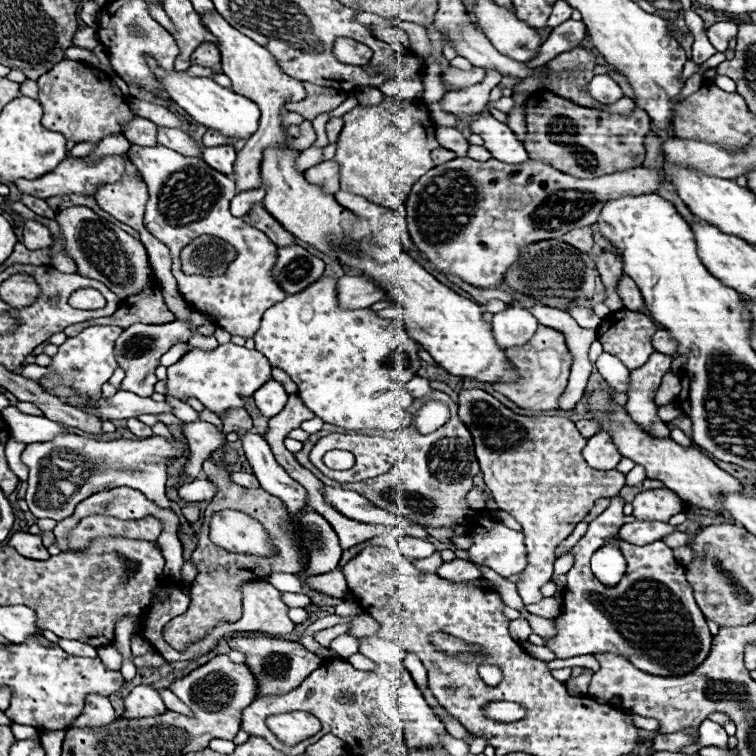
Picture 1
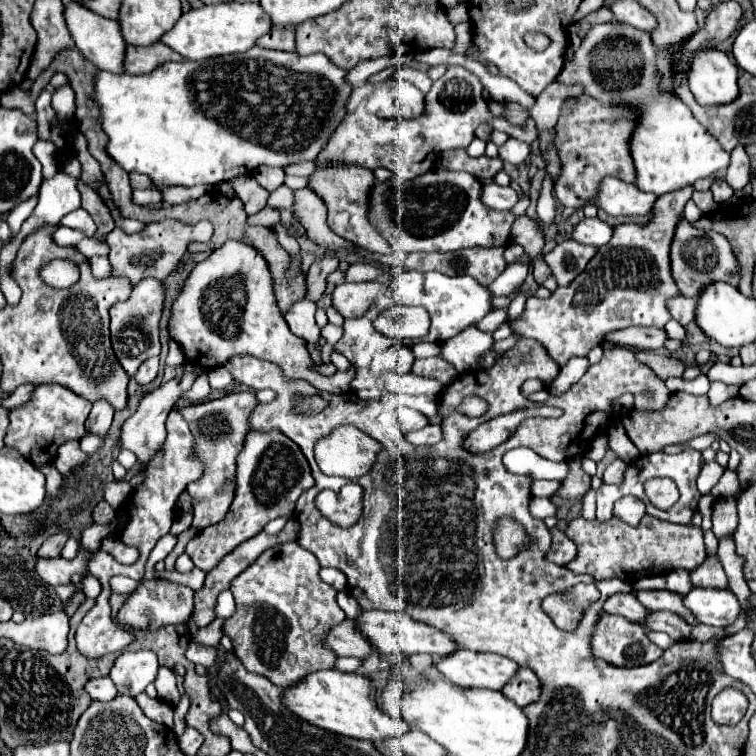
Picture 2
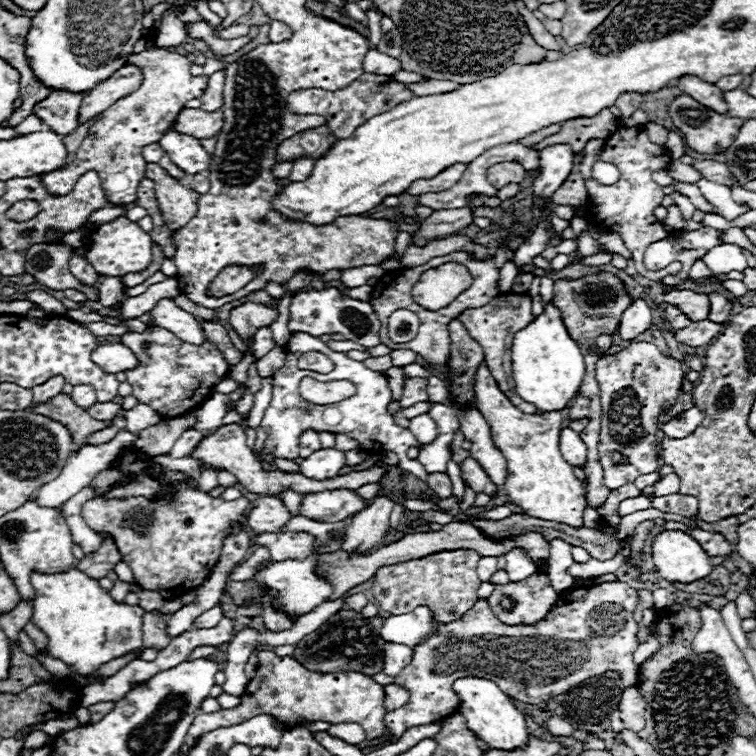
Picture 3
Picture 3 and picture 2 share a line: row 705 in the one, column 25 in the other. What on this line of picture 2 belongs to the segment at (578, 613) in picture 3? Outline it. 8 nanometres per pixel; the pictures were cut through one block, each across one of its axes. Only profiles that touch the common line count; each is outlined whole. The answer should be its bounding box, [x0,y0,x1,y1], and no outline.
[4,384,90,466]

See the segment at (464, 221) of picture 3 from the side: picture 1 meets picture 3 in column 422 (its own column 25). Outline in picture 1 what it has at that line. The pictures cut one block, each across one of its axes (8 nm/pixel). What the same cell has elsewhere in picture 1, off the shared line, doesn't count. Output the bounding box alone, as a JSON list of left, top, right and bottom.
[22,220,52,250]

